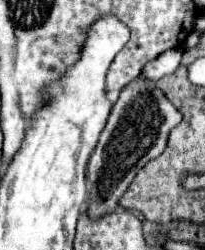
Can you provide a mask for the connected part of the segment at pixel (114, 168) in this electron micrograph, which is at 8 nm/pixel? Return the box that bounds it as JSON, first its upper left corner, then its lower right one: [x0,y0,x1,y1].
[87,77,181,217]

